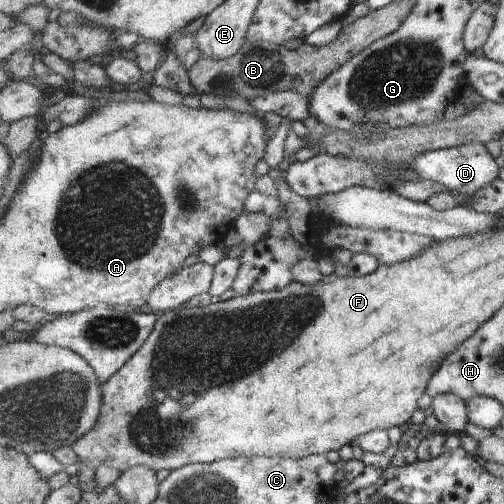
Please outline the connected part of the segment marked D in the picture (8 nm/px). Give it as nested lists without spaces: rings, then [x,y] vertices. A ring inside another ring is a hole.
[[[470,143],[456,148],[440,149],[419,154],[410,162],[408,171],[417,173],[418,178],[412,180],[428,180],[445,187],[454,196],[475,197],[483,188],[500,179],[500,169],[495,158],[480,143]]]

